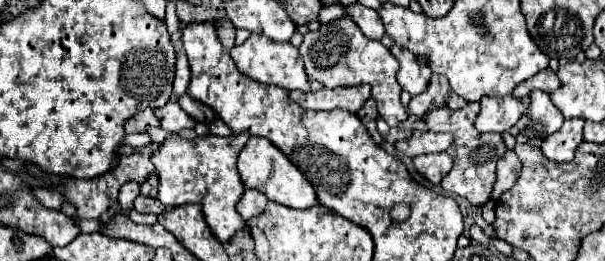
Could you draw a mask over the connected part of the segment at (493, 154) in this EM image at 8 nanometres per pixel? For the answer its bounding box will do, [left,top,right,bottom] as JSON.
[424,102,508,206]

